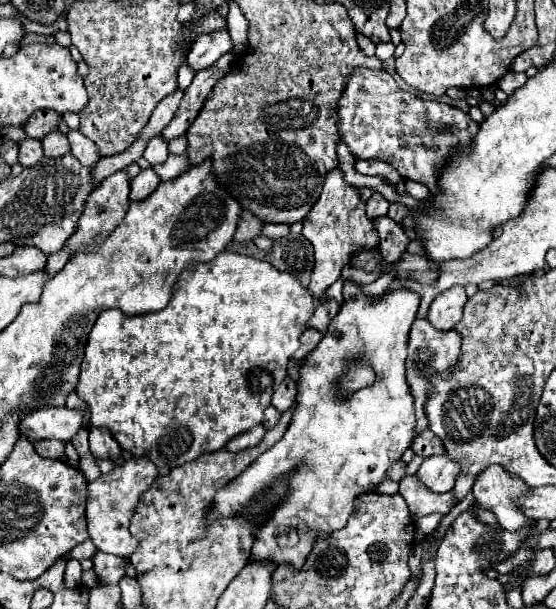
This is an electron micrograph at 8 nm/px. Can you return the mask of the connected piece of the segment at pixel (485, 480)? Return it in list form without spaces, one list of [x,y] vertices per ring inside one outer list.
[[[501,465],[487,467],[473,485],[475,501],[481,507],[491,509],[497,515],[499,525],[507,531],[519,531],[533,525],[533,521],[515,505],[515,499],[527,495],[527,491],[531,489]]]

